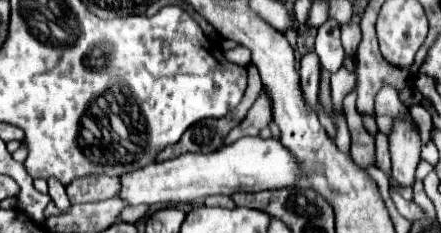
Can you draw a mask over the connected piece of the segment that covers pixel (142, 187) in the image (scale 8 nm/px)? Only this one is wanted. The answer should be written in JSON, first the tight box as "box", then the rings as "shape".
{"box":[118,138,302,206],"shape":[[[240,138],[238,142],[210,154],[188,152],[166,162],[152,162],[134,172],[126,172],[120,176],[118,198],[122,198],[128,206],[180,204],[180,202],[202,200],[214,194],[230,196],[234,192],[260,192],[260,190],[288,188],[288,186],[294,186],[296,178],[300,176],[302,172],[298,168],[298,162],[294,160],[292,154],[288,154],[288,150],[280,144],[280,140]]]}

